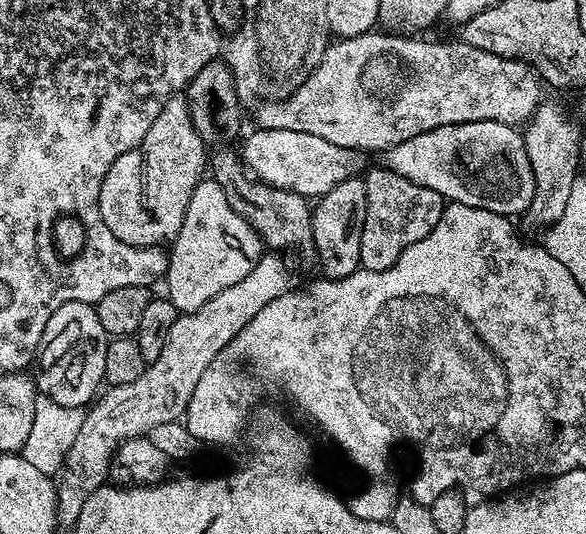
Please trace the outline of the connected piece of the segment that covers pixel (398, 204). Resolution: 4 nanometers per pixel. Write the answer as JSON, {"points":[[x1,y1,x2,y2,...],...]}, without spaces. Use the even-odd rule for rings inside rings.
{"points":[[367,169,364,174,366,211,364,228,360,232,360,260,361,269,364,270,392,268,396,260,400,260,404,248,416,244,416,240,424,240,424,236,436,228,444,209,444,199,440,192,412,184,412,180,404,180,404,176,391,170,377,169]]}

